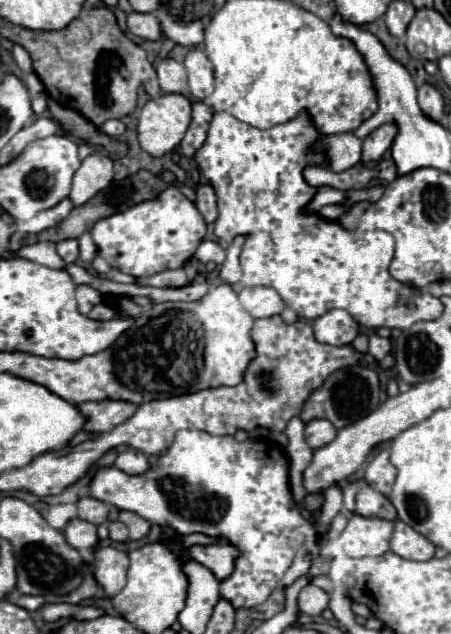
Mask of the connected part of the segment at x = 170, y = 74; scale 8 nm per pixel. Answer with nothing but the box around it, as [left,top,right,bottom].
[155,57,187,93]

